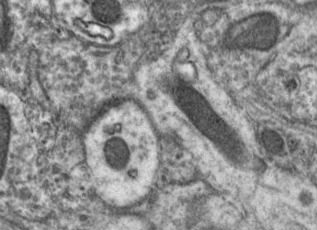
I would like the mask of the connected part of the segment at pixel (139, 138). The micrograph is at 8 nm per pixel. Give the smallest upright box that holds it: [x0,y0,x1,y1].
[81,98,160,211]

